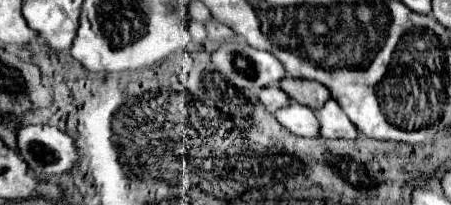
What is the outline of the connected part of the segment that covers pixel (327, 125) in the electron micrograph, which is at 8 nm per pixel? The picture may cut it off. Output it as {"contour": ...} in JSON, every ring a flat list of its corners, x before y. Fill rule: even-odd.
{"contour":[[328,100,316,110,316,118,320,122,320,136,326,138,356,138,358,130,356,126,348,120,348,116,342,112,342,108,334,102]]}

